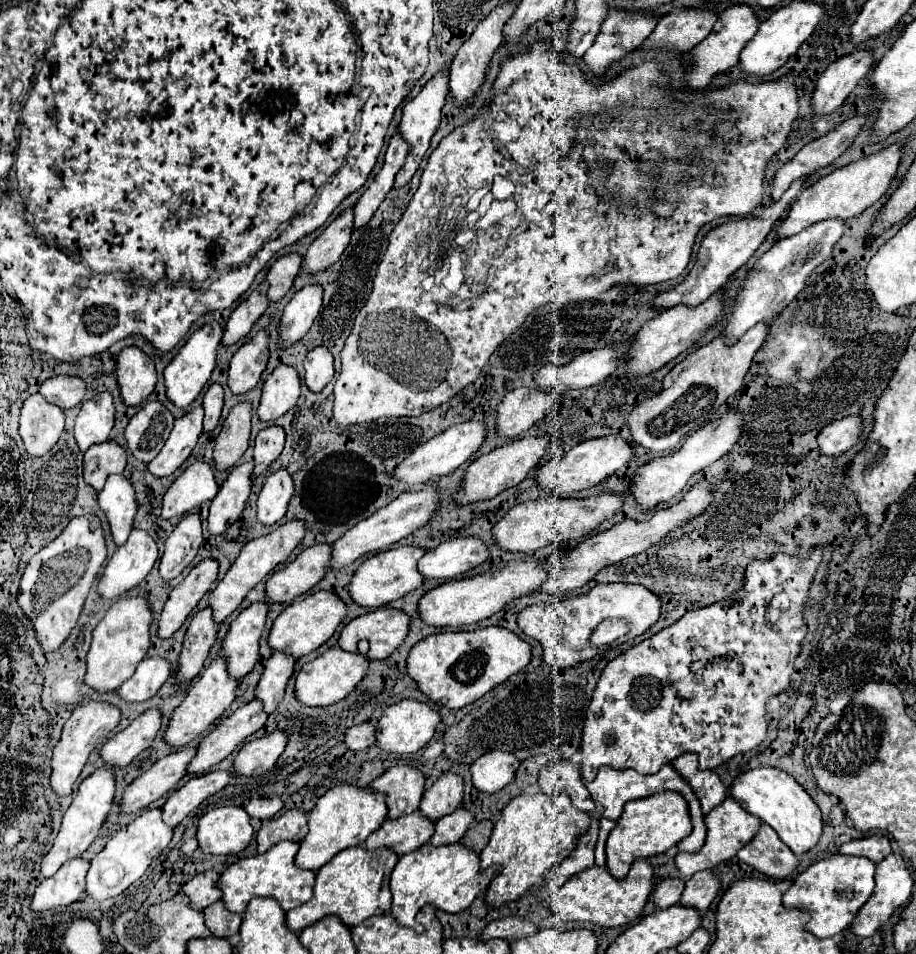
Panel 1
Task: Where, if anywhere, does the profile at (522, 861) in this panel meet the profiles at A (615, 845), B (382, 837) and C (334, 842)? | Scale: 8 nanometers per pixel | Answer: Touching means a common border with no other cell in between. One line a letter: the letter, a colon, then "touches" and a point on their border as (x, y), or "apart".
A: apart
B: apart
C: apart

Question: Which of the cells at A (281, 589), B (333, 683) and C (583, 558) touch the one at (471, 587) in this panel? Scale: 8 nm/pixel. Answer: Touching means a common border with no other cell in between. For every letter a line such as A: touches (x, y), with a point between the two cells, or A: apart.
A: apart
B: apart
C: touches (544, 572)

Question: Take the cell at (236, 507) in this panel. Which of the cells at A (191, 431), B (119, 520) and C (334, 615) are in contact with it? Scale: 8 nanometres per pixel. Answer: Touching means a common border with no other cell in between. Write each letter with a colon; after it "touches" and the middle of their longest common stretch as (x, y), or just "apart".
A: apart
B: apart
C: apart

